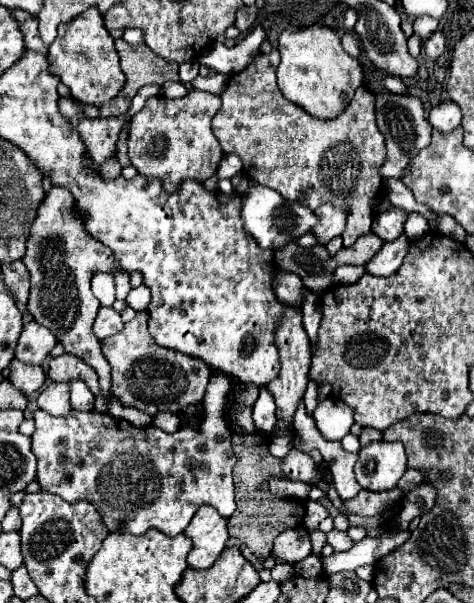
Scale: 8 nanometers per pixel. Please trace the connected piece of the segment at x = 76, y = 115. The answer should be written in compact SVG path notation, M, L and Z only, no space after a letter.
M160 86L140 88L134 96L134 102L130 104L130 110L118 118L86 118L72 98L60 98L60 114L66 116L78 128L78 134L86 146L88 156L98 168L102 168L106 160L116 158L116 144L122 126L144 106L148 98L156 94L160 94Z

